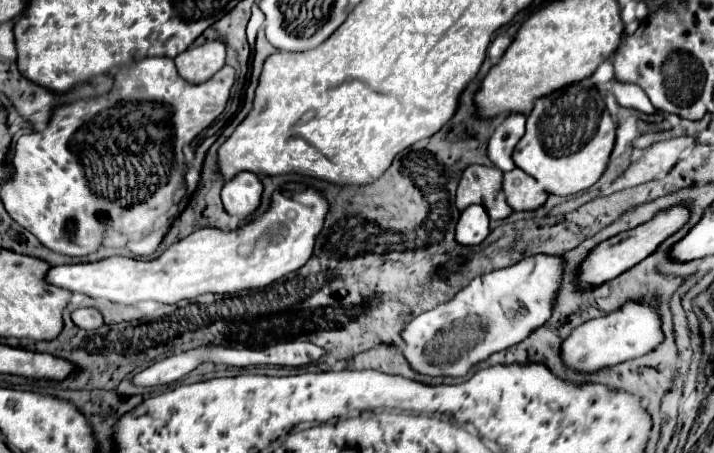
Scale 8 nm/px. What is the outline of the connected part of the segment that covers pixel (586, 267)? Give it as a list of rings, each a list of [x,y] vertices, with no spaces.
[[[677,204],[671,206],[667,210],[661,210],[655,214],[655,218],[651,218],[645,224],[639,224],[633,230],[621,232],[605,242],[601,242],[585,260],[585,264],[581,266],[581,274],[579,274],[579,282],[587,282],[589,286],[595,286],[599,282],[607,282],[619,274],[623,274],[625,270],[629,270],[631,266],[639,264],[641,260],[645,260],[647,256],[651,256],[669,236],[673,236],[677,230],[681,230],[691,218],[691,208],[685,204]]]

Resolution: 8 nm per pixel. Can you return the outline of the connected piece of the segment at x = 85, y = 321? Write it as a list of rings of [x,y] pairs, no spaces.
[[[77,308],[71,312],[71,320],[83,330],[95,330],[103,324],[103,318],[95,308]]]

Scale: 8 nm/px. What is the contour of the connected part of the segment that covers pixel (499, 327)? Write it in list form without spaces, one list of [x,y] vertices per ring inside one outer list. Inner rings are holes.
[[[535,254],[519,260],[515,266],[475,278],[453,300],[423,312],[407,324],[403,330],[407,342],[403,350],[405,358],[423,374],[465,376],[473,364],[519,344],[551,318],[561,290],[565,264],[565,256]]]

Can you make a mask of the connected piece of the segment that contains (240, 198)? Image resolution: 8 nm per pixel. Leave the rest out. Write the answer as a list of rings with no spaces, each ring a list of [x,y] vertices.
[[[239,172],[229,182],[225,182],[221,190],[221,200],[229,214],[247,218],[259,206],[261,192],[263,192],[263,186],[257,174]]]

